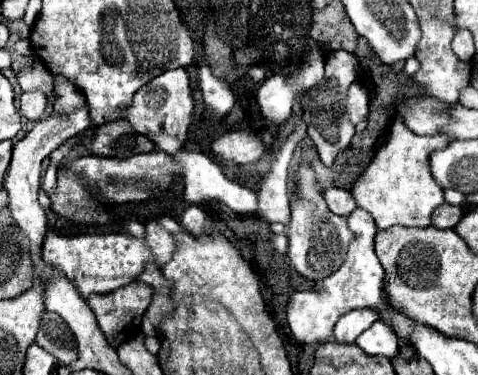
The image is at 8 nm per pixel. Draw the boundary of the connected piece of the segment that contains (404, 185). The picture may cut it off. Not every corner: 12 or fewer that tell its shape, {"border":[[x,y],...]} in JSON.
{"border":[[396,117],[354,183],[378,231],[428,227],[444,203],[430,153],[452,135],[416,135]]}

